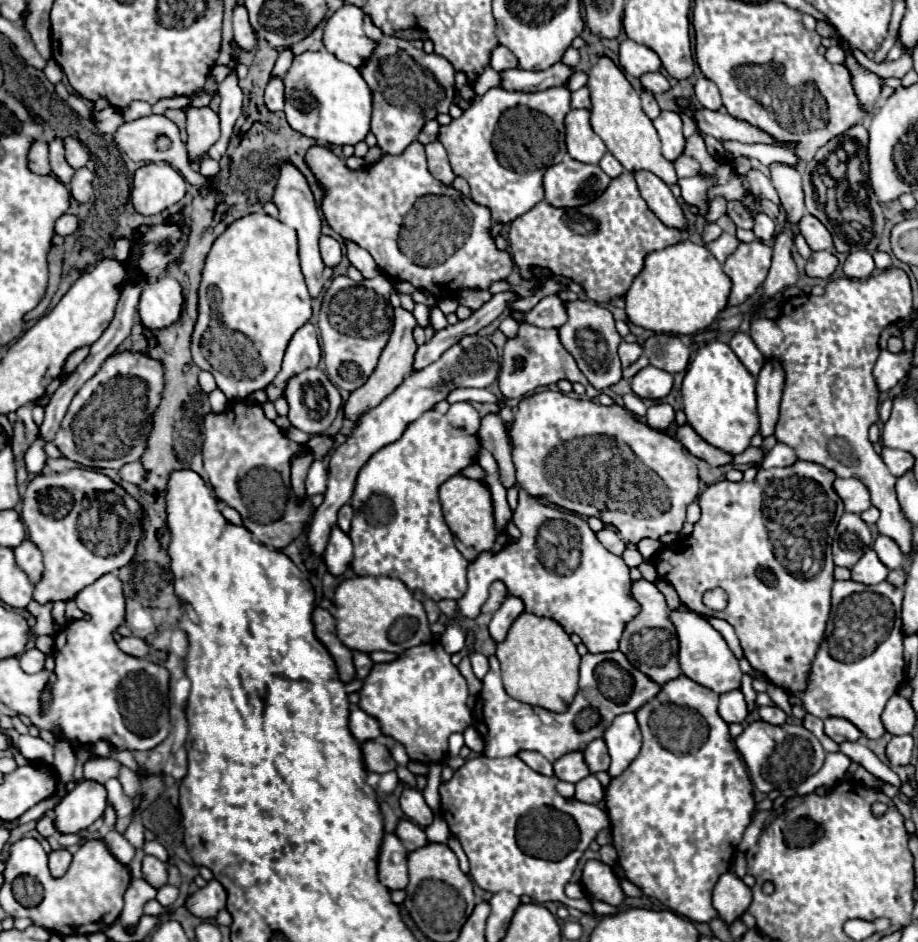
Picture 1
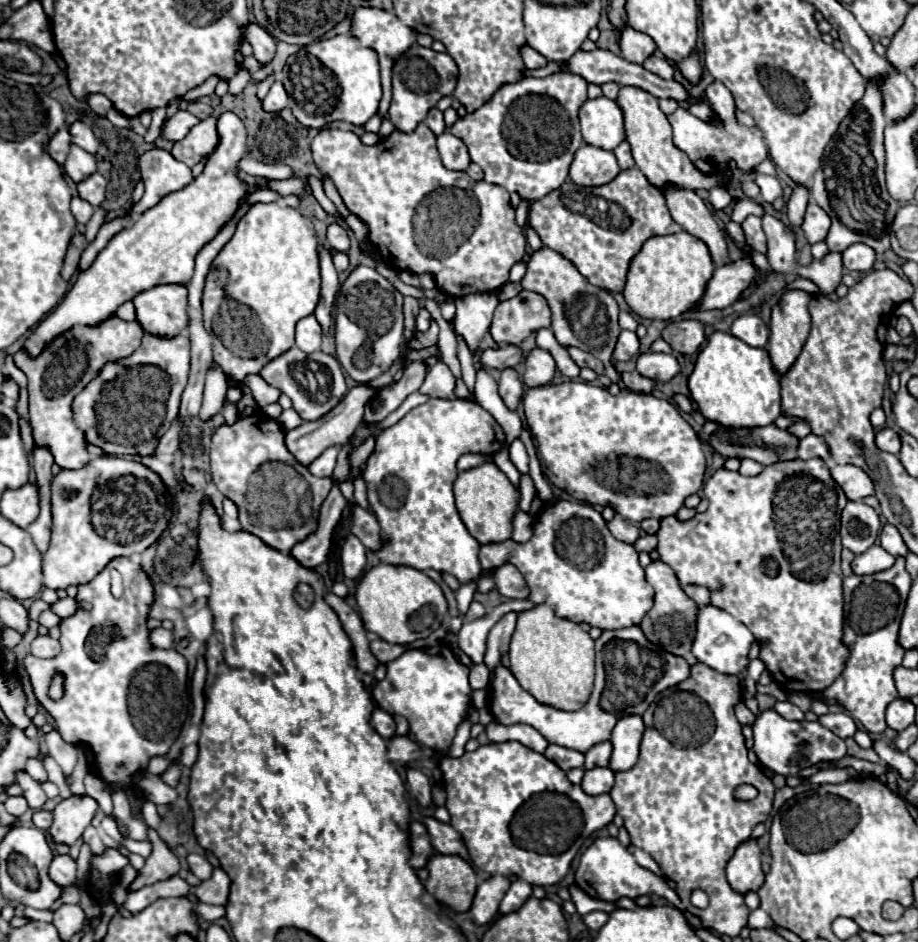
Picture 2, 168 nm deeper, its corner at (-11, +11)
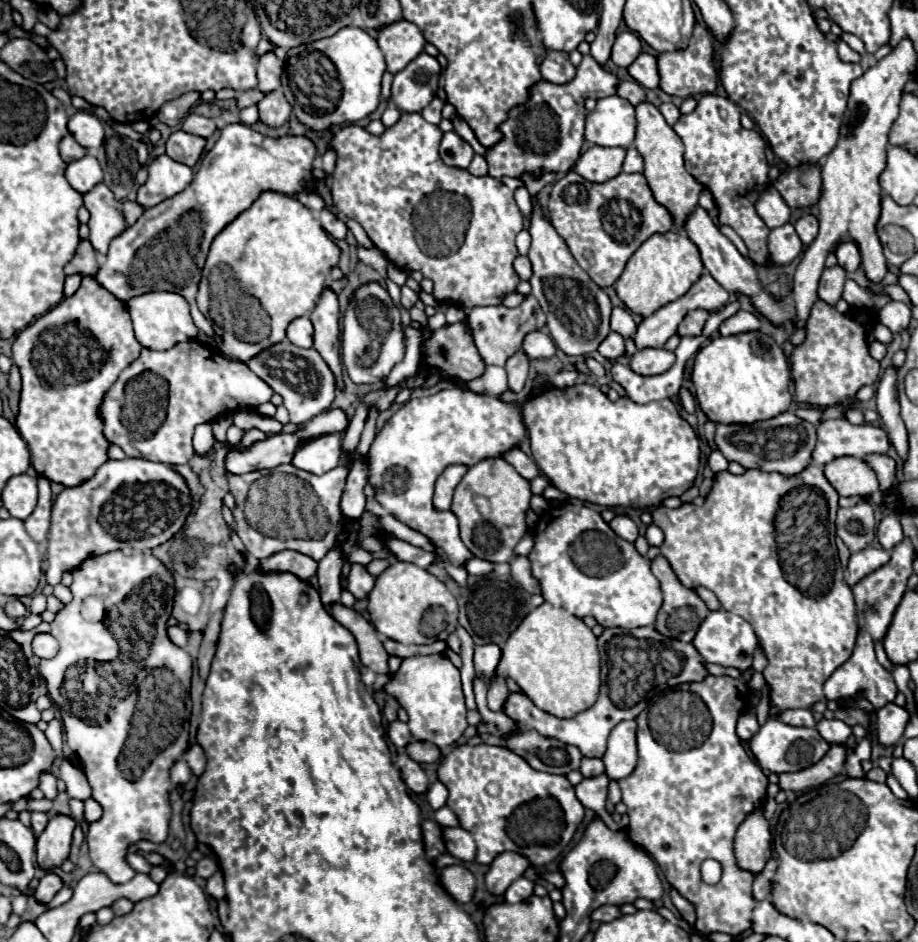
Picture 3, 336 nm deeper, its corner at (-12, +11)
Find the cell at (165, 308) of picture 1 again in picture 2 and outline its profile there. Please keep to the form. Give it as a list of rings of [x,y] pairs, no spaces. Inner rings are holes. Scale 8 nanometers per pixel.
[[[157,285],[133,299],[135,321],[145,333],[171,339],[187,329],[187,287]]]

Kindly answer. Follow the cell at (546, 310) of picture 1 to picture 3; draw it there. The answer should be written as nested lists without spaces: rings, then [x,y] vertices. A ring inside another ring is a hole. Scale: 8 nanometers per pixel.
[[[526,295],[524,301],[514,307],[514,309],[508,309],[504,305],[494,305],[494,307],[476,307],[476,309],[470,309],[468,313],[468,321],[472,325],[472,333],[474,333],[474,343],[482,355],[482,359],[488,363],[488,365],[498,365],[498,367],[504,367],[506,359],[510,359],[518,347],[520,347],[520,341],[524,339],[526,333],[530,331],[538,331],[546,325],[546,317],[544,317],[544,311],[540,309],[536,297],[532,295]]]

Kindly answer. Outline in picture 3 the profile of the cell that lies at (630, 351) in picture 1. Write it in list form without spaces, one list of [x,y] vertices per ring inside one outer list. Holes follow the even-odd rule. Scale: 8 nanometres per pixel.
[[[610,333],[602,345],[600,345],[600,355],[604,355],[606,359],[618,359],[626,353],[626,345],[624,345],[624,337],[620,337],[620,333]]]

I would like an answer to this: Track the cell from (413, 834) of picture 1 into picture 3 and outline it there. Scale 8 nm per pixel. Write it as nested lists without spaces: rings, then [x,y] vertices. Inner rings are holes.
[[[444,827],[442,829],[442,839],[444,839],[444,847],[450,855],[454,855],[460,861],[474,861],[476,843],[466,829]]]

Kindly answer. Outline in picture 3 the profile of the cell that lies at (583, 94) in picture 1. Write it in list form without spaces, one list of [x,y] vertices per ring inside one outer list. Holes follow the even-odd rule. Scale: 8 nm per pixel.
[[[620,81],[618,87],[616,87],[616,95],[630,101],[632,105],[638,105],[640,101],[646,99],[644,89],[638,83],[632,83],[632,81]]]

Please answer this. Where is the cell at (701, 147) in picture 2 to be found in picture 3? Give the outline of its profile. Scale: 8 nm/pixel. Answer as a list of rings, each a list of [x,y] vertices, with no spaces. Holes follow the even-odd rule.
[[[714,93],[702,95],[692,113],[680,115],[674,131],[684,143],[686,169],[714,195],[714,201],[720,209],[720,223],[730,225],[742,237],[754,263],[766,263],[766,237],[770,229],[754,209],[758,195],[768,187],[766,141],[762,133],[756,129],[744,129],[738,107],[728,97]]]

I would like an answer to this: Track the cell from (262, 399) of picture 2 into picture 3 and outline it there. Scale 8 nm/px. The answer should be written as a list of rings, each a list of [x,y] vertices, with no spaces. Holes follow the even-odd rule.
[[[190,339],[166,351],[144,347],[140,357],[106,391],[98,415],[104,425],[104,437],[122,447],[128,457],[180,465],[188,463],[194,453],[192,435],[196,425],[244,407],[256,409],[270,401],[272,395],[272,387],[264,385],[246,363],[228,361],[216,347]]]

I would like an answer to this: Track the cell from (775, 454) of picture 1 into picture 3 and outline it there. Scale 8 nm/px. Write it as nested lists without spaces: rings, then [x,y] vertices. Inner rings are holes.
[[[834,419],[834,421],[824,421],[818,425],[818,441],[812,451],[812,461],[816,465],[826,465],[838,457],[864,457],[870,453],[888,453],[890,449],[890,439],[888,433],[878,427],[878,425],[852,425],[846,419]]]

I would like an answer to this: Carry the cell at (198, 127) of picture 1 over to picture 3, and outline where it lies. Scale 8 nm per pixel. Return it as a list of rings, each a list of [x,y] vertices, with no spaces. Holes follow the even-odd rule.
[[[174,131],[170,139],[166,141],[166,155],[174,161],[180,161],[188,167],[194,167],[206,147],[206,139],[186,133],[186,131]]]

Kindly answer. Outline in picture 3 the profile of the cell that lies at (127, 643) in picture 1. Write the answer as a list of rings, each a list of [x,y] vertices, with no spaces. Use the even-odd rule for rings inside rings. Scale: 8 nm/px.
[[[168,627],[168,637],[174,645],[178,647],[186,647],[186,641],[188,641],[188,633],[180,627]]]

